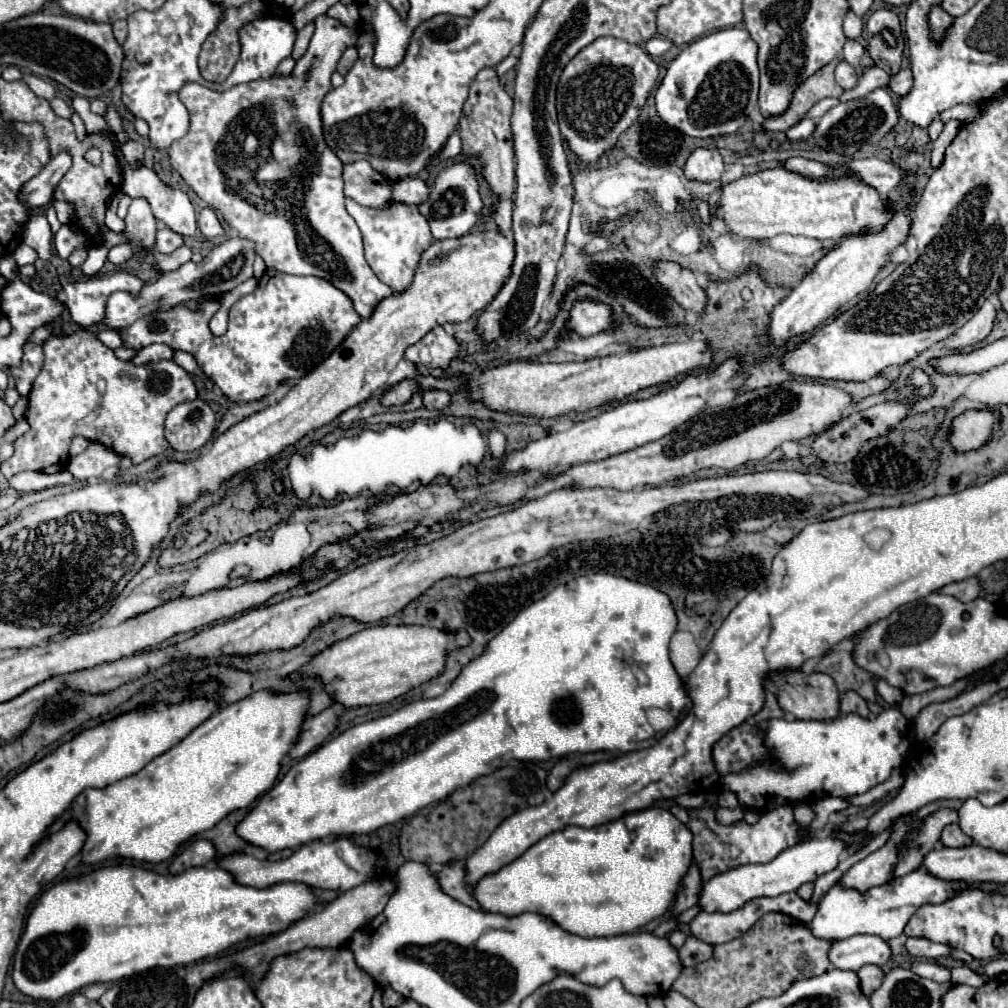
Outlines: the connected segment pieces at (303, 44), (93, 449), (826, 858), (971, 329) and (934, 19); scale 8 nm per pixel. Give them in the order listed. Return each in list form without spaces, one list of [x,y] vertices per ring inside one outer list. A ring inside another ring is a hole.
[[[310,22],[298,32],[298,38],[296,38],[296,44],[294,44],[294,52],[292,52],[292,58],[294,58],[294,60],[298,60],[300,56],[304,56],[304,52],[306,52],[308,48],[314,30],[314,23]]]
[[[90,442],[90,446],[76,458],[70,458],[70,464],[68,464],[68,470],[74,474],[76,480],[96,480],[100,478],[108,468],[114,468],[118,466],[120,462],[120,456],[102,446],[102,444],[96,444],[96,442]]]
[[[824,838],[824,840],[806,840],[800,842],[784,852],[780,852],[772,862],[768,864],[748,864],[738,866],[734,870],[728,870],[724,874],[718,874],[710,878],[706,884],[702,884],[700,900],[698,904],[706,912],[732,912],[740,908],[744,902],[758,898],[758,896],[780,896],[786,892],[796,892],[802,884],[814,882],[818,876],[832,872],[838,866],[838,856],[844,850],[844,842],[838,838]]]
[[[986,300],[982,304],[982,308],[976,312],[976,316],[972,320],[968,320],[954,336],[950,336],[946,340],[946,348],[962,348],[962,346],[970,346],[980,342],[982,338],[986,338],[992,330],[996,318],[996,306]]]
[[[940,4],[932,6],[932,10],[928,12],[930,34],[932,34],[932,38],[934,38],[936,42],[940,42],[940,40],[946,36],[946,32],[948,32],[950,26],[952,26],[952,22],[954,22],[954,18],[952,18]]]

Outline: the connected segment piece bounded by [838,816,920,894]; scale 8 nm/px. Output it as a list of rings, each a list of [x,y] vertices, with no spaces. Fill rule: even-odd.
[[[900,816],[894,822],[894,834],[892,838],[874,854],[866,856],[864,860],[856,862],[848,872],[844,872],[844,876],[838,882],[844,882],[844,886],[852,886],[854,890],[860,890],[864,894],[864,890],[870,890],[874,886],[886,884],[890,878],[894,878],[894,866],[896,866],[896,846],[902,842],[904,834],[918,826],[920,822],[910,822],[906,824],[908,816]]]

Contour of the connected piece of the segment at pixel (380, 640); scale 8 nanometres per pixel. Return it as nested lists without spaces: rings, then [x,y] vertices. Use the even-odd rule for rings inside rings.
[[[370,626],[332,644],[310,664],[302,666],[298,674],[318,674],[326,690],[334,694],[334,700],[346,708],[384,704],[440,676],[450,646],[468,646],[468,634],[464,634],[464,630],[450,632],[432,626]]]

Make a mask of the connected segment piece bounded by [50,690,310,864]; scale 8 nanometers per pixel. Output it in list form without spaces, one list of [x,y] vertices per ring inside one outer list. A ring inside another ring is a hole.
[[[274,690],[252,692],[250,696],[228,704],[216,714],[212,714],[206,722],[194,728],[180,744],[156,756],[140,772],[122,778],[120,782],[112,782],[112,786],[104,786],[100,790],[84,790],[76,798],[72,808],[52,826],[50,832],[60,830],[66,820],[74,818],[88,832],[88,840],[82,848],[82,860],[86,864],[96,864],[114,856],[144,862],[162,862],[170,858],[182,842],[212,828],[228,812],[250,806],[260,794],[272,788],[284,756],[288,756],[288,750],[296,746],[296,734],[300,734],[300,726],[306,720],[308,704],[310,694],[306,690],[290,694],[280,694]]]

